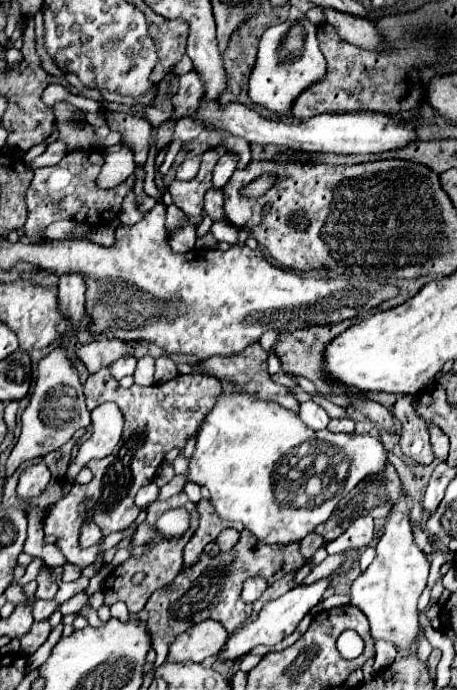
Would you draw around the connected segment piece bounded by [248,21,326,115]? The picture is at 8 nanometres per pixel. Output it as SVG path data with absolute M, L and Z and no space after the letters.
M286 21L282 25L270 27L264 33L262 43L260 43L260 49L258 49L256 65L254 65L252 73L250 73L250 91L248 91L248 95L250 95L252 103L262 105L262 107L270 109L276 115L288 113L290 107L292 107L292 99L298 97L302 93L302 89L306 89L306 85L322 79L324 69L326 69L324 55L320 53L320 47L318 47L316 31L314 31L312 25L306 25L306 21L304 21L304 45L302 45L300 55L296 55L296 57L286 57L284 55L284 43L286 43L286 37L288 37L290 27L292 25Z

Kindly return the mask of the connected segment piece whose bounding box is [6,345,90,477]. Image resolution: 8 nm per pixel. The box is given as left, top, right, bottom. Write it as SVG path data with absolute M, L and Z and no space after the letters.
M60 345L54 351L50 351L46 357L42 357L38 363L38 381L34 393L30 395L30 403L22 413L22 431L8 457L6 475L10 477L16 471L16 467L28 459L42 457L50 451L60 449L64 443L72 439L72 435L78 429L88 427L88 423L90 423L90 411L86 409L84 403L78 371L72 359L68 357L68 349Z

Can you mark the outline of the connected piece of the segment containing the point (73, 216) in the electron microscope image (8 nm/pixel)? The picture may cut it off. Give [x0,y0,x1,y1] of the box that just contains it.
[24,151,136,241]

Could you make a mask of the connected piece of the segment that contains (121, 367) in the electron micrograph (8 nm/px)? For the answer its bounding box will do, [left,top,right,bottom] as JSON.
[108,357,138,381]

